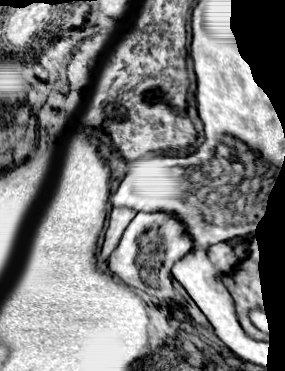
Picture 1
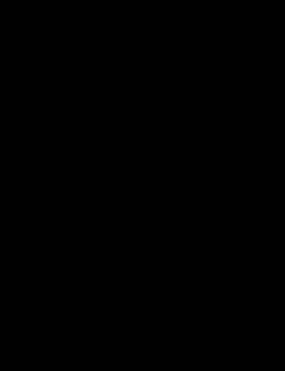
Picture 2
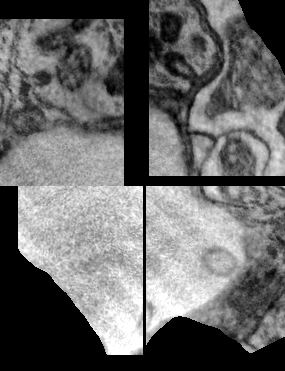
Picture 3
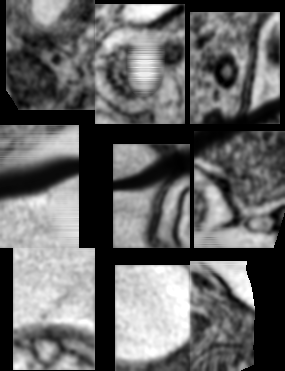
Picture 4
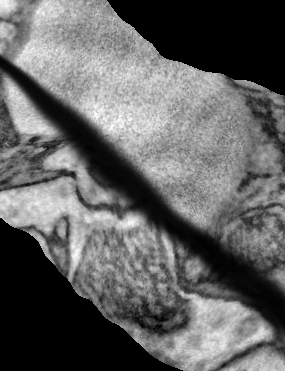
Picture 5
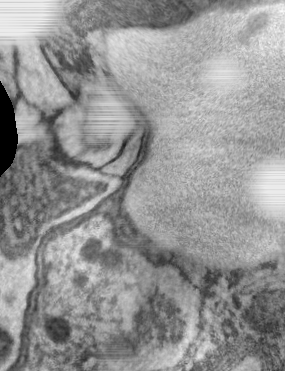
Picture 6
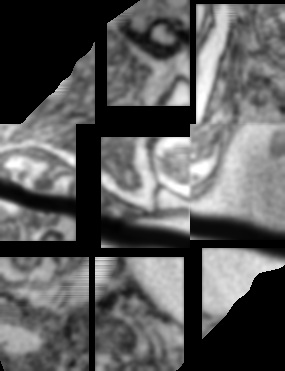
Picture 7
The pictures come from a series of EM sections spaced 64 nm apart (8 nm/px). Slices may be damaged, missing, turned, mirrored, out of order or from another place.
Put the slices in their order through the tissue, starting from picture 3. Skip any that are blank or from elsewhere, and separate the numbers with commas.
3, 7, 1, 6, 4, 5

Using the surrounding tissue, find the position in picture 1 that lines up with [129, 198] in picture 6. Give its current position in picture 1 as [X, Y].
[102, 184]

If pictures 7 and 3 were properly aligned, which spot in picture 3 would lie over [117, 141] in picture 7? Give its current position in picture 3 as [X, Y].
[240, 96]

